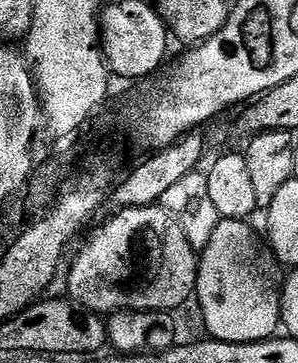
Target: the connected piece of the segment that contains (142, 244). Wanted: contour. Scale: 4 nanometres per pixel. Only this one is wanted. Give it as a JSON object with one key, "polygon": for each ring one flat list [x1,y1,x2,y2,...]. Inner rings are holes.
{"polygon":[[158,204,128,206,116,214,76,256,67,274,70,301,98,316,110,316,118,310,175,312,194,295,199,271,197,252,185,240,181,224]]}

